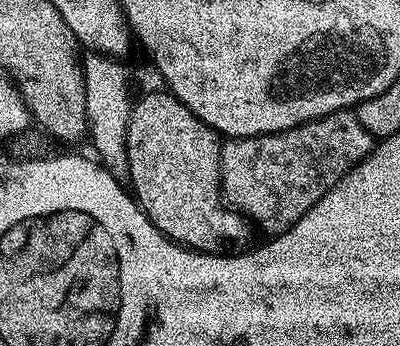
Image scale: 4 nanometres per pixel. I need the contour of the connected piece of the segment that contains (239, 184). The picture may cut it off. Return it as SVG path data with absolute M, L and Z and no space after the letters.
M350 110L333 112L318 120L309 120L306 124L267 136L249 136L243 140L230 138L222 145L220 192L225 203L245 216L251 225L259 224L264 231L270 232L266 234L286 232L300 222L300 218L308 214L308 210L312 210L312 206L316 206L316 202L320 202L320 198L324 198L324 194L328 194L328 190L332 190L340 178L344 178L364 157L369 156L375 143L375 137L370 136L364 126L360 126L357 115Z

